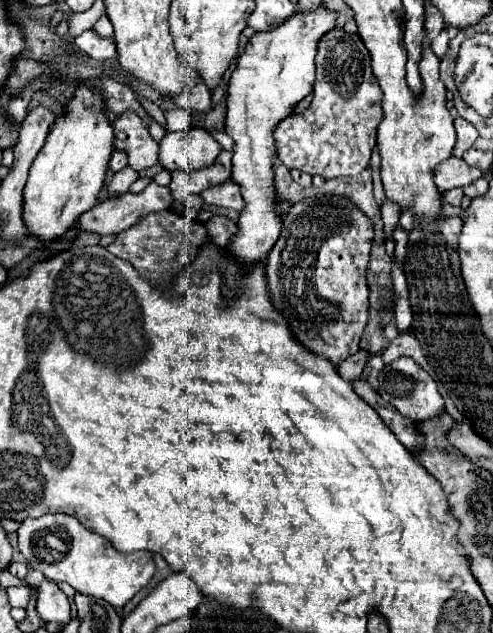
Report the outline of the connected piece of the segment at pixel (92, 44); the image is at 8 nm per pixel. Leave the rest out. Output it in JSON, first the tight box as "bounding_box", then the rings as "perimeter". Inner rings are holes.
{"bounding_box":[74,29,116,61],"perimeter":[[[86,29],[82,35],[74,39],[76,47],[84,51],[94,61],[106,61],[116,57],[116,43],[112,37],[100,37],[94,29]]]}

